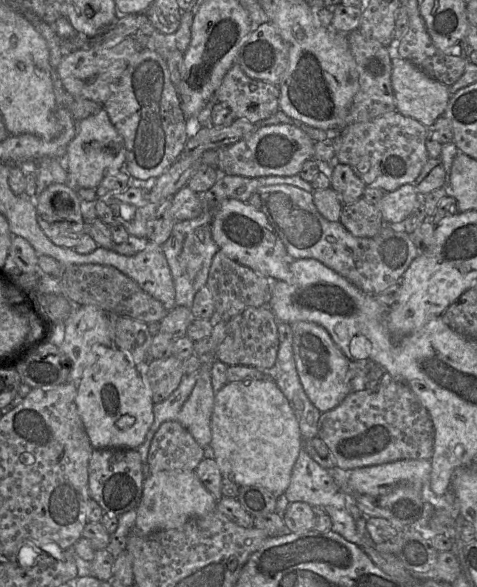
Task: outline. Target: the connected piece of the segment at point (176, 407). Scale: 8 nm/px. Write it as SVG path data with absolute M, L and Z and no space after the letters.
M198 372L185 375L177 389L175 389L167 399L153 404L154 421L148 430L143 443L137 448L141 456L142 471L145 479L150 474L148 452L155 433L163 422L178 420L178 414L183 404L189 398L197 380Z

